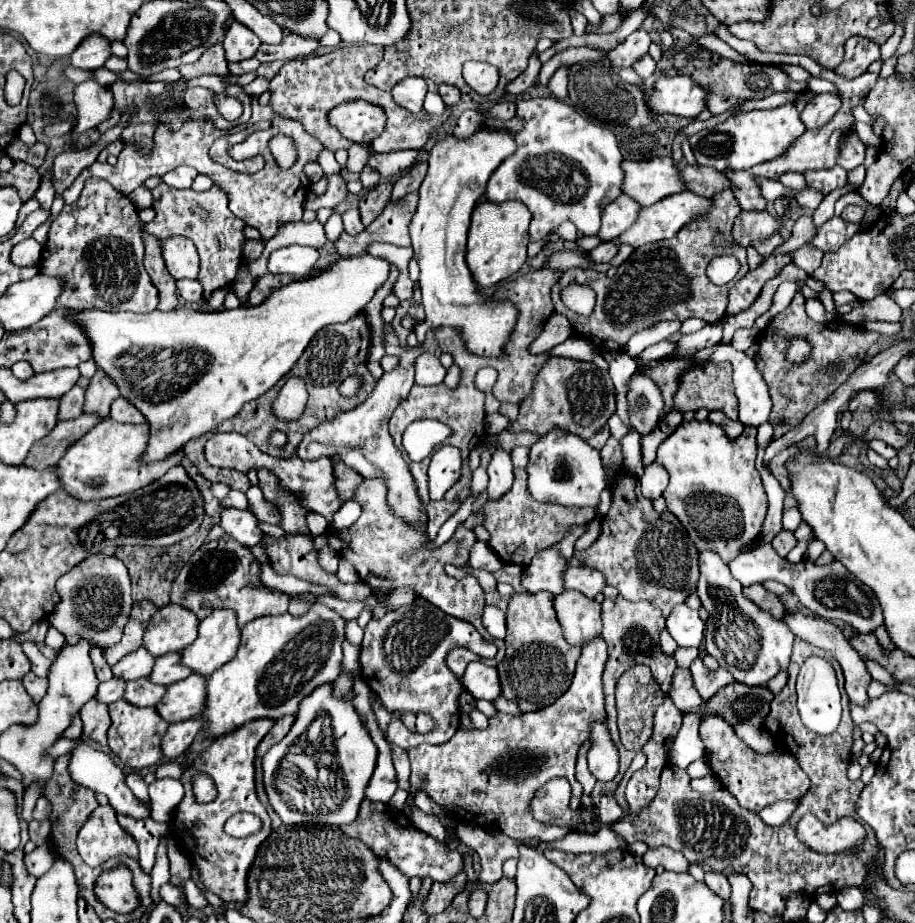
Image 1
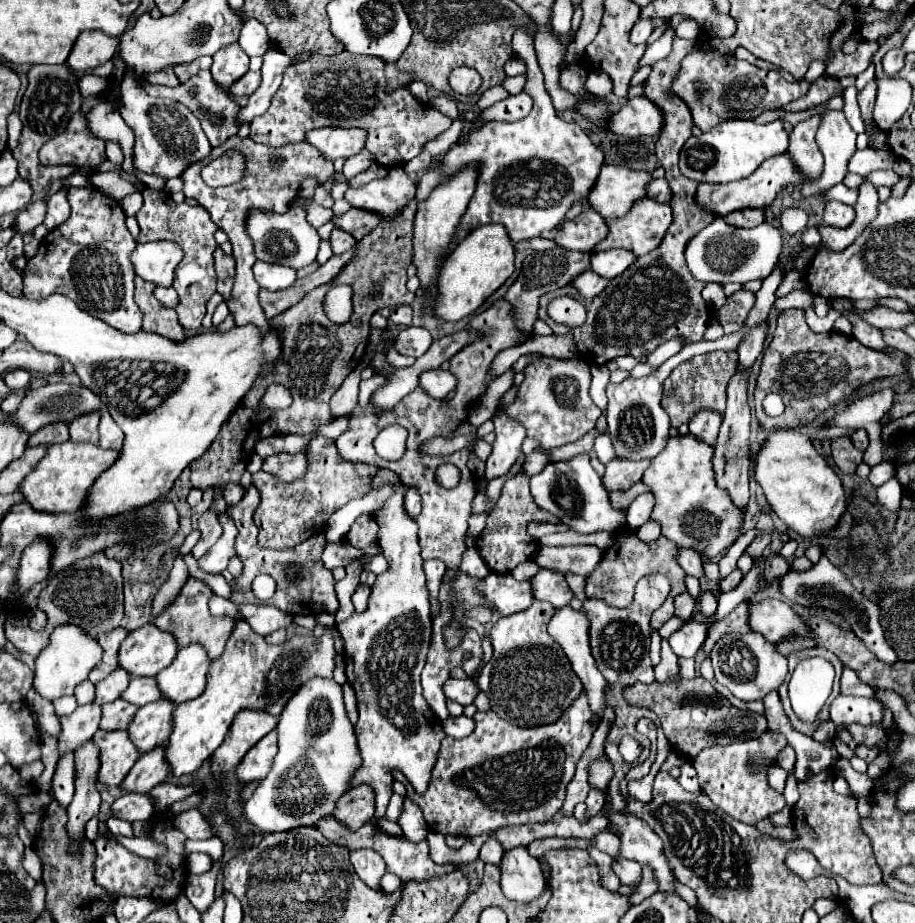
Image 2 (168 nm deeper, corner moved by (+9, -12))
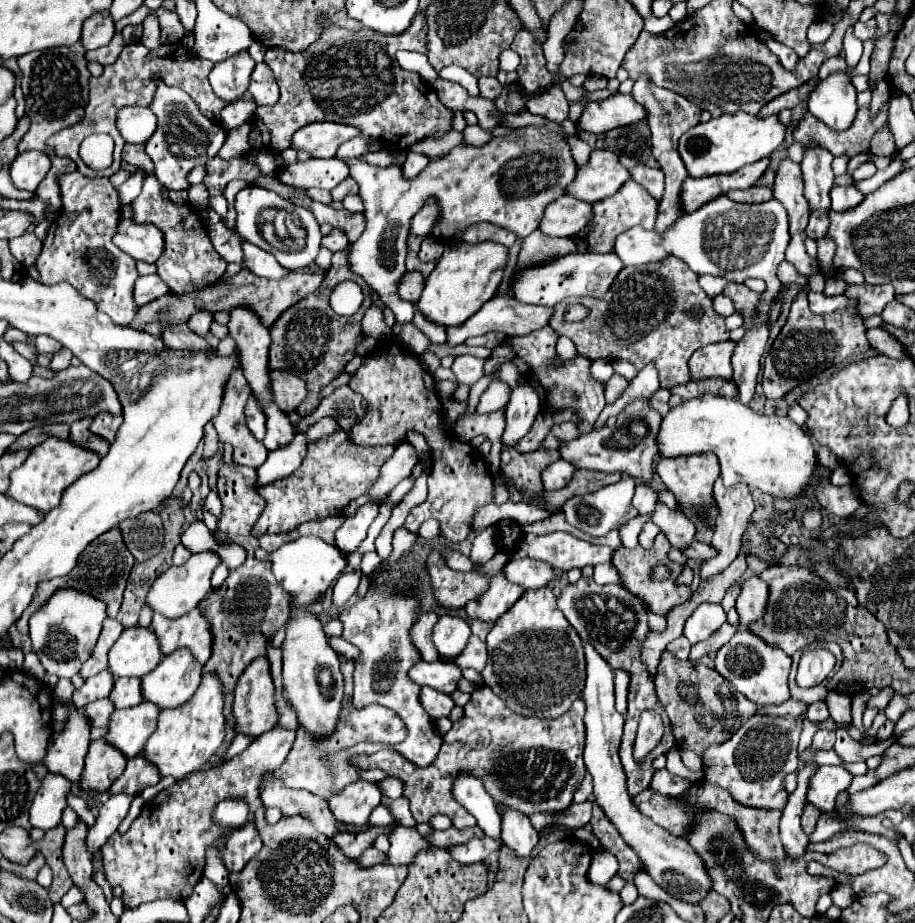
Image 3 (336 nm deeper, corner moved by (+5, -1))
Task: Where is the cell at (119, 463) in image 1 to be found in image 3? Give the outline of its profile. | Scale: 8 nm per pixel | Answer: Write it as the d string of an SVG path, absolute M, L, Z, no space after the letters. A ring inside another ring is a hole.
M48 437L44 443L32 449L30 457L10 473L10 489L6 491L16 501L30 505L42 513L48 513L50 509L58 507L58 501L62 499L62 493L66 487L70 487L80 475L90 473L94 467L98 467L100 457L98 453L90 453L90 449L82 449L80 445L74 445L70 439L56 439Z

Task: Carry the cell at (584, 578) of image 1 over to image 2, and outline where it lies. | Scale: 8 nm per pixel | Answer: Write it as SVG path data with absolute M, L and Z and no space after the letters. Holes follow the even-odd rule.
M540 570L536 576L530 578L530 588L532 588L534 600L546 600L554 608L562 608L570 604L570 598L572 598L572 590L568 588L566 580L546 570Z

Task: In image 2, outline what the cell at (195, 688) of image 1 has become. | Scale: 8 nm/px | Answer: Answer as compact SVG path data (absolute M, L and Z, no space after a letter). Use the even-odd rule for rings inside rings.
M156 700L136 710L126 732L140 754L158 748L170 736L172 710L174 704L168 700Z

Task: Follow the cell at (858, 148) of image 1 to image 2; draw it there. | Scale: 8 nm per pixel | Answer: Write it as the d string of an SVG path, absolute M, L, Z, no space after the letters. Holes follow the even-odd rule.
M826 110L816 132L816 142L820 146L820 152L824 154L826 166L820 180L814 180L814 184L802 184L802 198L808 198L842 182L844 174L848 172L846 164L856 150L856 132L850 128L844 112Z

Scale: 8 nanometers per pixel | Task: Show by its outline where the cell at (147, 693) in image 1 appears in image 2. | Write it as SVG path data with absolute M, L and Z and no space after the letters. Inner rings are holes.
M114 700L102 706L102 722L100 728L106 730L126 730L130 724L130 716L134 716L134 704L126 704L126 700Z

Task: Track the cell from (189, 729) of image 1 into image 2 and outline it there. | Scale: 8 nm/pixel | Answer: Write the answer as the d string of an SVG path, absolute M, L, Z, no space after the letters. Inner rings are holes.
M156 748L154 752L146 752L136 760L132 770L122 780L120 790L148 794L154 786L162 784L168 774L170 772L166 772L166 760L162 760L162 748Z

